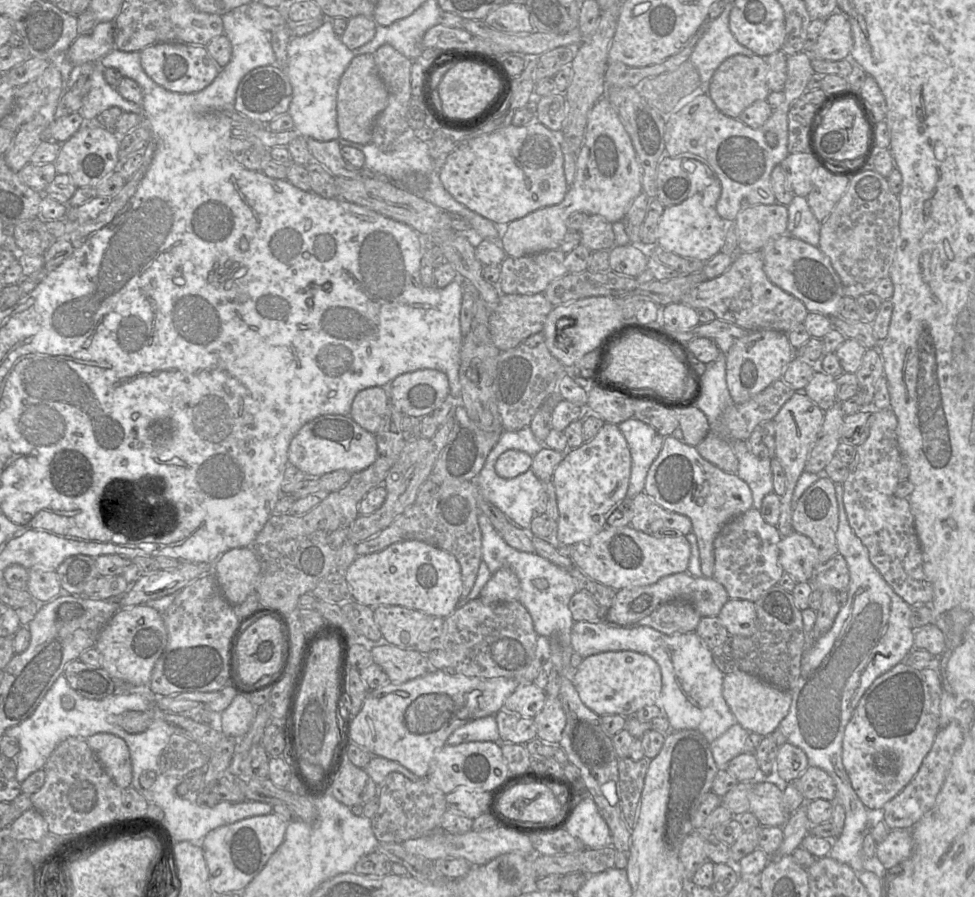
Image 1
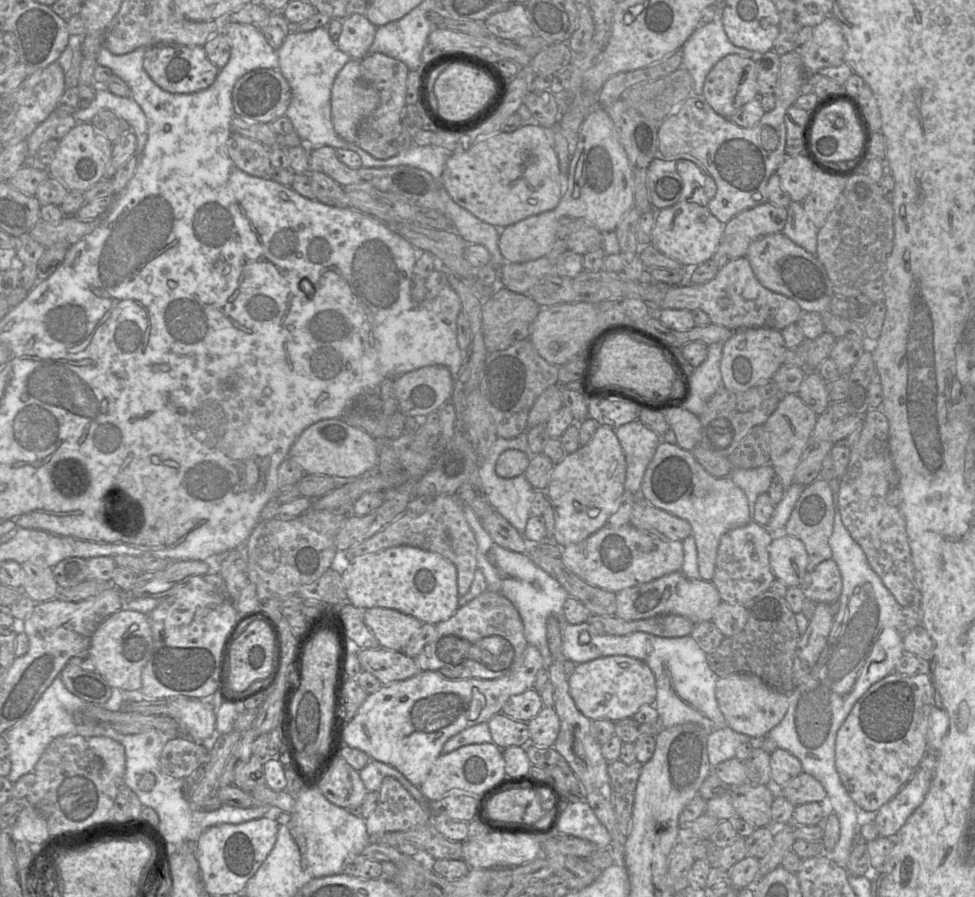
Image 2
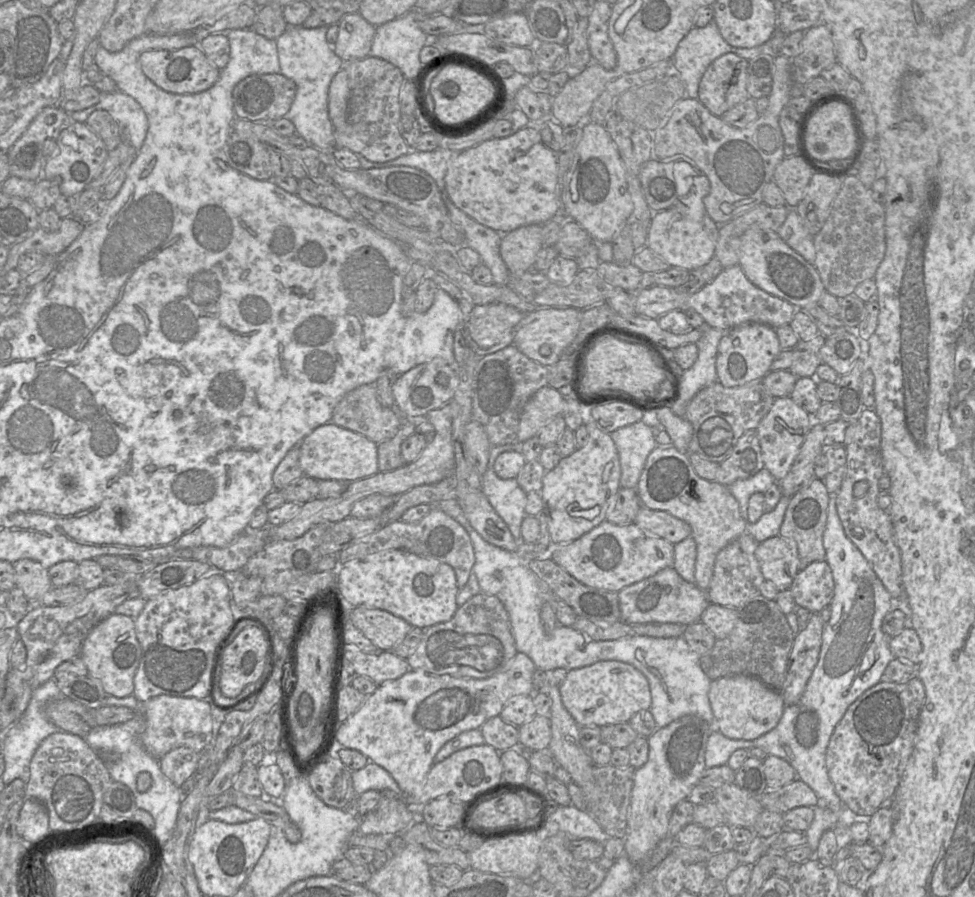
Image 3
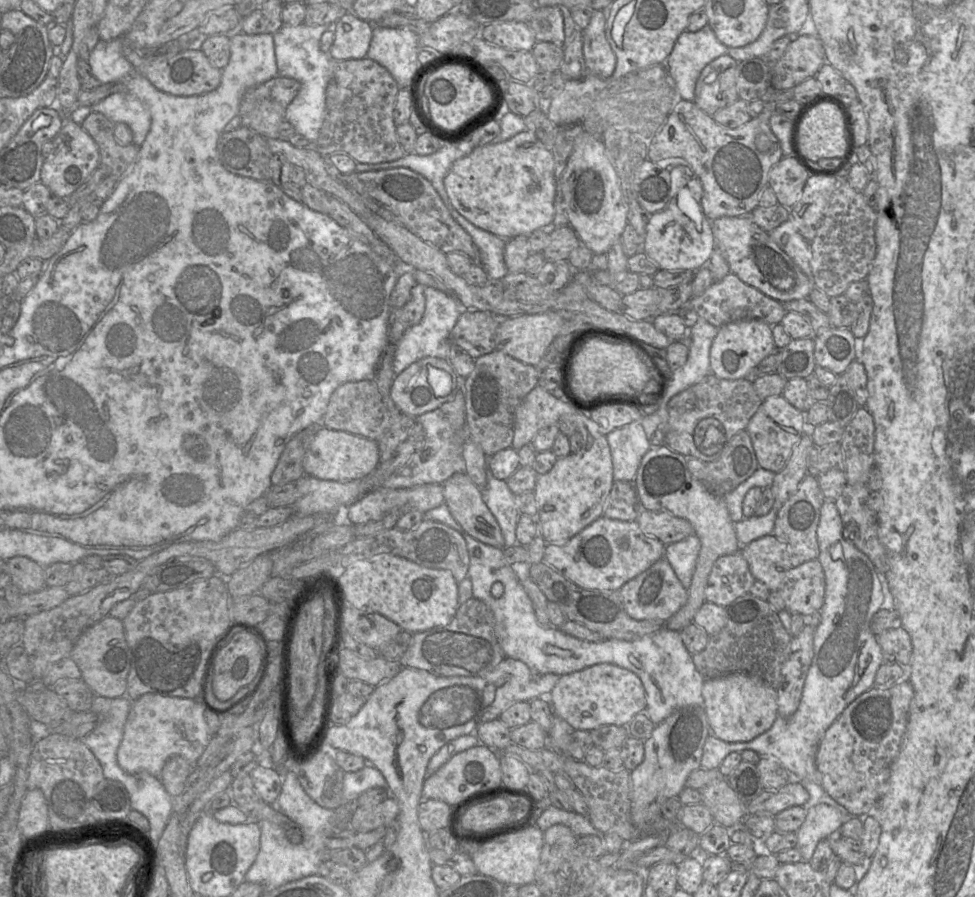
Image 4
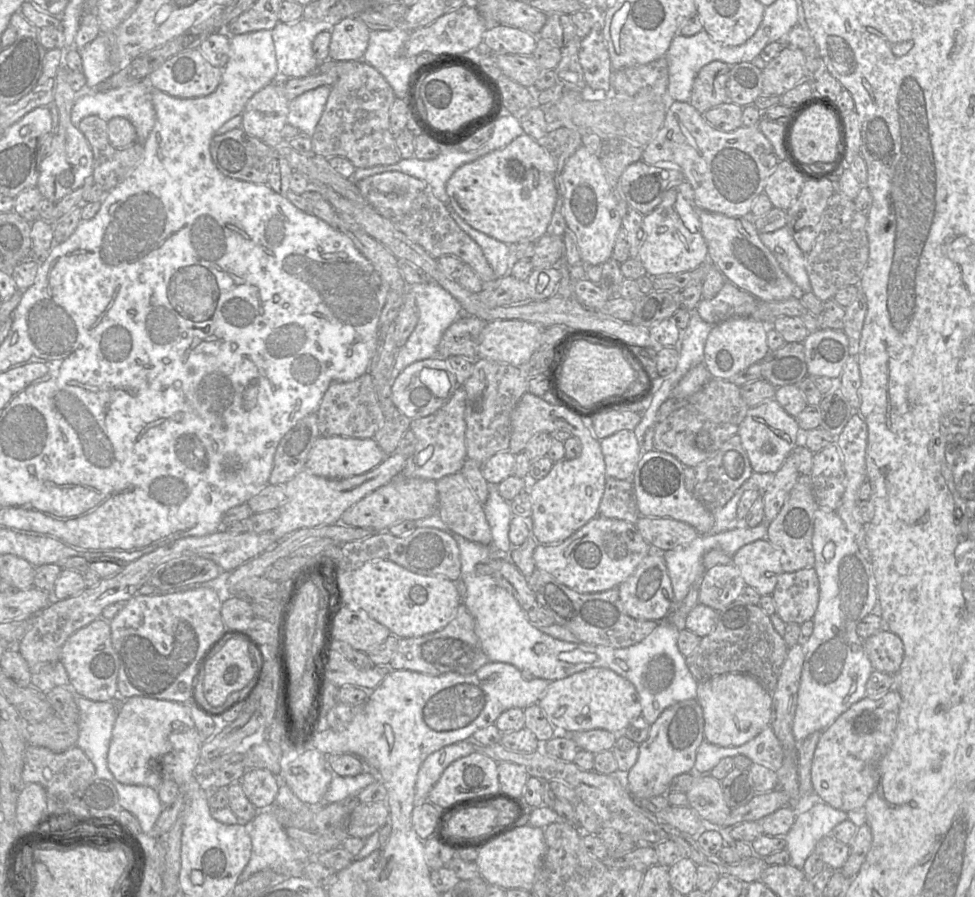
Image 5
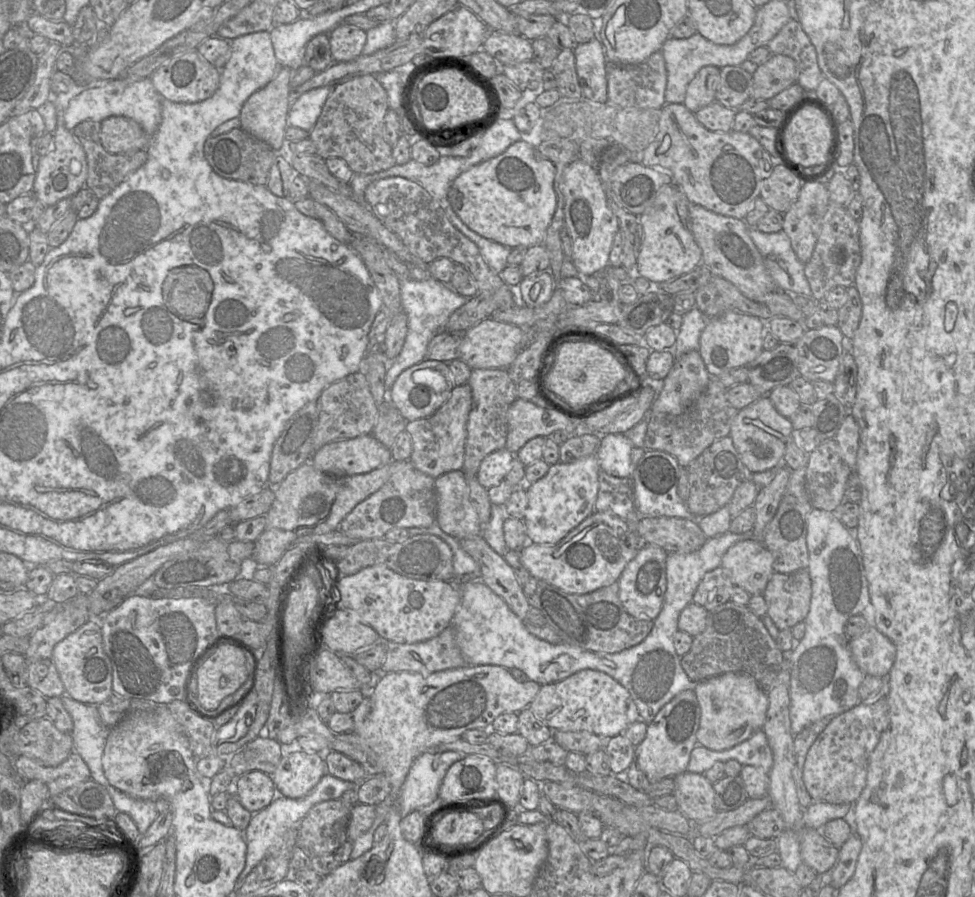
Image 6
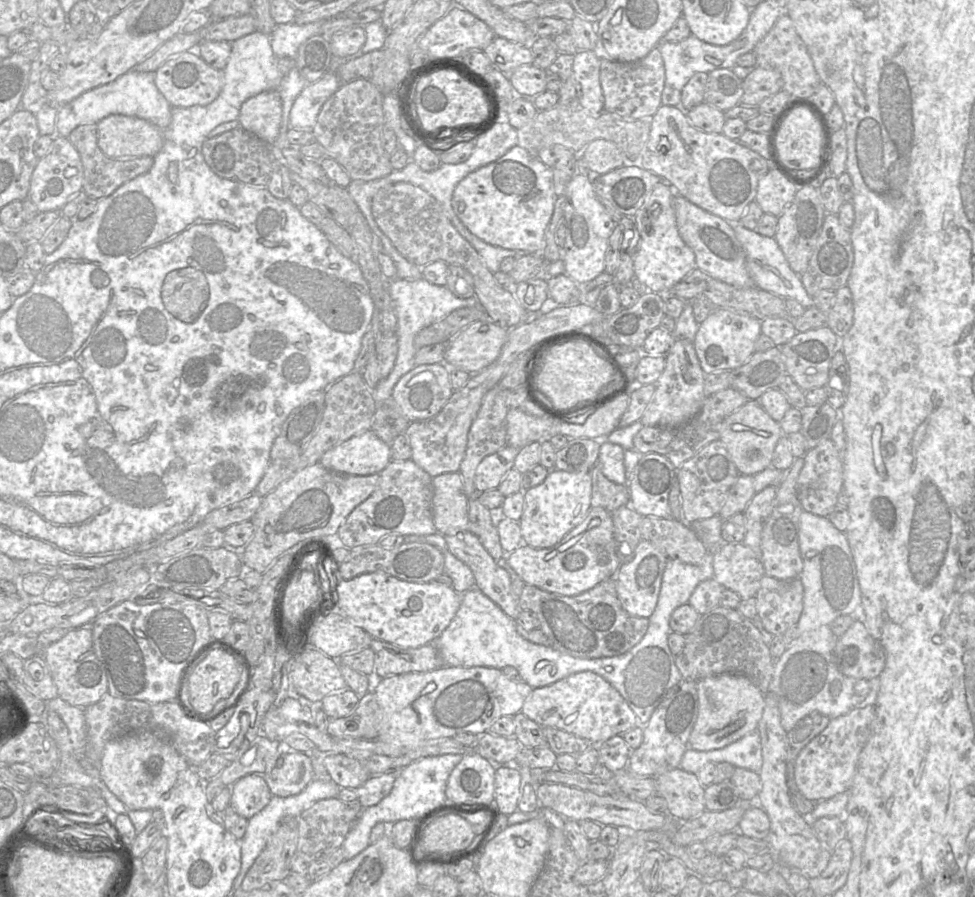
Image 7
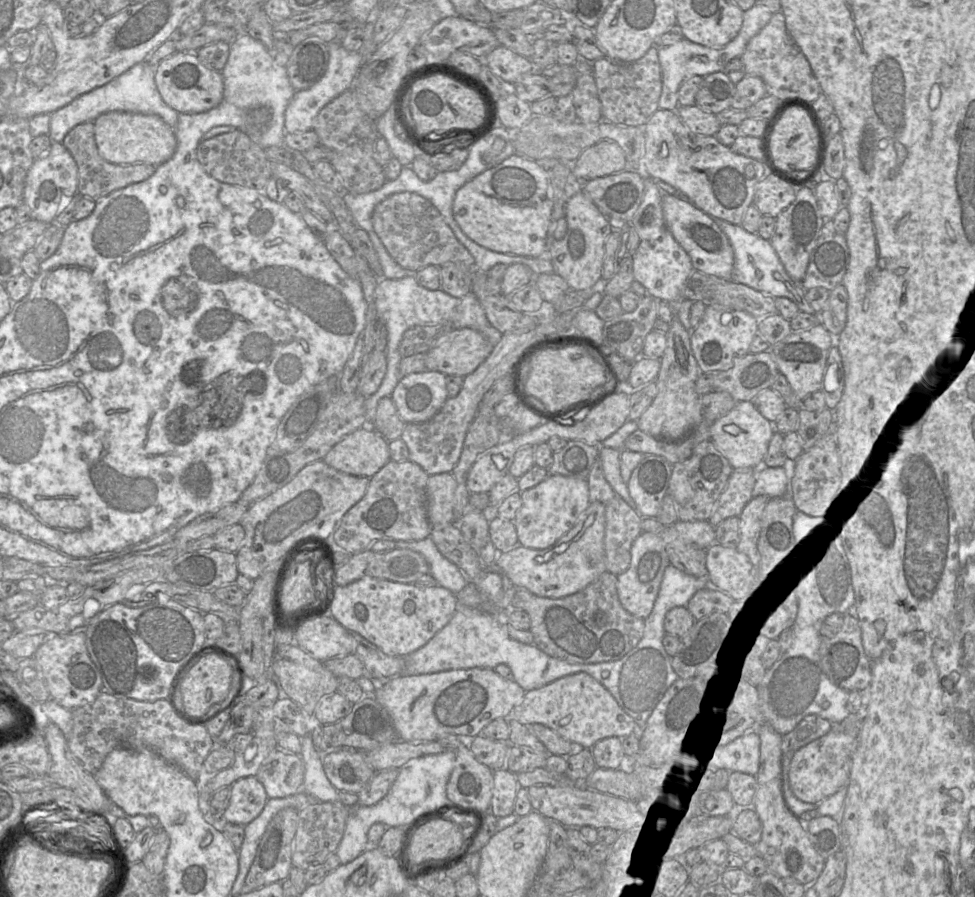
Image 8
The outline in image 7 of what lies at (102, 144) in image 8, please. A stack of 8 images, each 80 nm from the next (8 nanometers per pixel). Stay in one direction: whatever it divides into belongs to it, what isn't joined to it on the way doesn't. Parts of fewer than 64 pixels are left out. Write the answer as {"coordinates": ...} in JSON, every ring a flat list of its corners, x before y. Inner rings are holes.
{"coordinates":[[113,114,100,120,97,127,99,147,113,159,154,157,163,147,163,130,138,117]]}

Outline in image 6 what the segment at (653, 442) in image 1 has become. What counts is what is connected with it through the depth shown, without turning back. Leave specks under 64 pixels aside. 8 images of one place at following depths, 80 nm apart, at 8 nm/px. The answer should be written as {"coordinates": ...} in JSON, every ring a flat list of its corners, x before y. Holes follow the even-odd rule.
{"coordinates":[[614,433,604,436,597,452,600,469,615,477,632,478,632,449,633,445,625,434]]}

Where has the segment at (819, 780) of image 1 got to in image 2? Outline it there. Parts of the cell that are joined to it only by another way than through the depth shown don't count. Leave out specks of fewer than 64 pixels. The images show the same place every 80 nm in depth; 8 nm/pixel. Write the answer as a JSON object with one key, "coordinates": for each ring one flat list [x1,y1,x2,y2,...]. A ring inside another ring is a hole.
{"coordinates":[[805,772,776,790,776,795,785,797,794,806,827,800,827,793,822,784]]}

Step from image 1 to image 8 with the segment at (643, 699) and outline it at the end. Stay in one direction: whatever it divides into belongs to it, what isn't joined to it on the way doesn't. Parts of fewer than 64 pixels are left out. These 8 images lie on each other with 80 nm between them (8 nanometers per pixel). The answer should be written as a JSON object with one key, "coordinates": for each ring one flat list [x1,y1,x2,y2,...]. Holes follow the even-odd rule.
{"coordinates":[[585,672,565,676,544,687,526,692,522,703,519,706,516,706,514,710,512,711,512,714,510,715,510,717,507,717,506,719,508,720,508,722,509,722,509,719,515,719,524,725,541,724,541,725,547,726,548,728,558,733,562,738,568,740,571,743,581,745,585,749,591,749,598,741,605,738,619,737,623,739,631,734,639,733,639,726,636,724,633,718,627,715,619,707,618,703,614,699,614,697,611,695,611,693,600,682,598,682,596,679,594,679,592,676,590,676,589,674]]}

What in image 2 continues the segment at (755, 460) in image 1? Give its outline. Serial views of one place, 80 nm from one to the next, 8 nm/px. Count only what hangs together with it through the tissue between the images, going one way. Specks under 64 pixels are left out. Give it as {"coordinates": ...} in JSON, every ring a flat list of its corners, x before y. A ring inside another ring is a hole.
{"coordinates":[[771,464,752,469,734,468,731,472,733,482,746,494,751,519,757,497,768,491,774,475]]}

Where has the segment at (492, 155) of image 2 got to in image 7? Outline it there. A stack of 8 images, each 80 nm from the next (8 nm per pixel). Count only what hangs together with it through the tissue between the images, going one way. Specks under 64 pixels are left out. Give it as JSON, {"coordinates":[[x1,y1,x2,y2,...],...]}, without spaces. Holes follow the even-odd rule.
{"coordinates":[[512,147,500,159,468,174,454,189,452,208,463,225,482,241,508,250,542,253,545,230,554,211,553,172,523,147]]}

